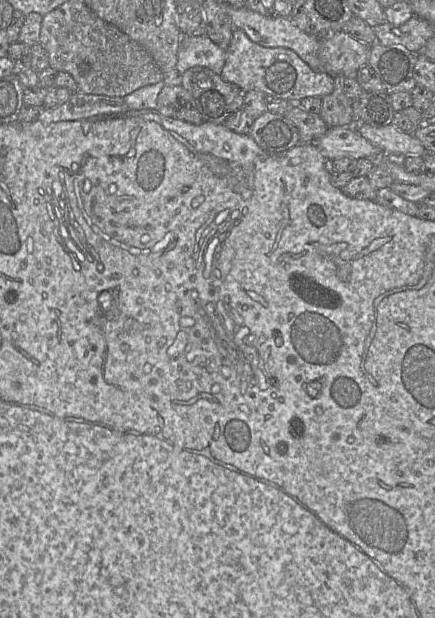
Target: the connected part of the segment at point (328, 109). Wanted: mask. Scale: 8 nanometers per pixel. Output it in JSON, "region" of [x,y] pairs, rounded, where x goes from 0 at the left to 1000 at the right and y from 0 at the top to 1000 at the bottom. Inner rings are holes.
{"region":[[[768,125],[763,150],[738,159],[736,189],[761,206],[798,206],[811,196],[809,163],[786,144],[786,126]]]}

